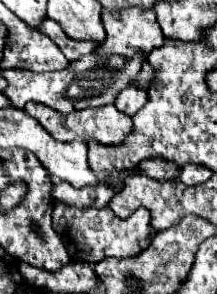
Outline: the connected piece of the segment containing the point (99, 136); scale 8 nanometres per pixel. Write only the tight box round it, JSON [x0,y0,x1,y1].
[24,103,132,145]

